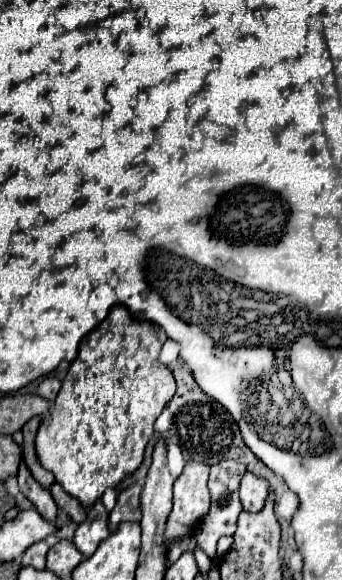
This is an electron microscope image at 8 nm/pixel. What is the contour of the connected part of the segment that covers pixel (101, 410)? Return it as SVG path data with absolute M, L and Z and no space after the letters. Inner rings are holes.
M124 306L112 308L108 318L82 338L78 356L70 364L54 402L54 410L40 422L36 434L36 456L40 464L52 472L56 482L84 508L100 500L106 488L118 486L126 474L132 474L142 464L144 448L154 432L154 422L176 392L172 370L156 362L160 348L162 342L156 338L152 324L134 320Z

